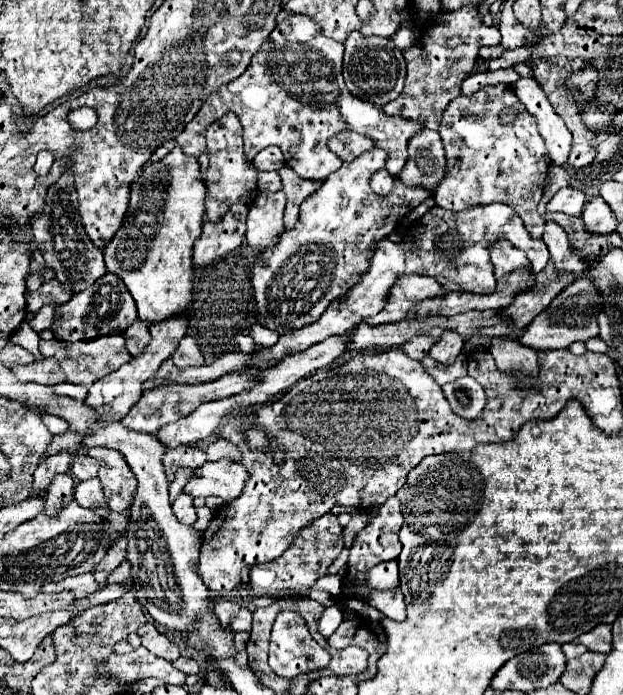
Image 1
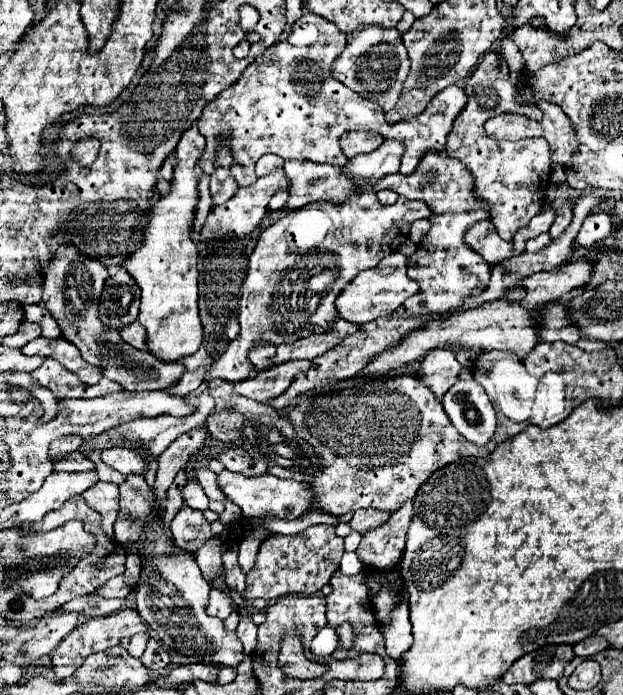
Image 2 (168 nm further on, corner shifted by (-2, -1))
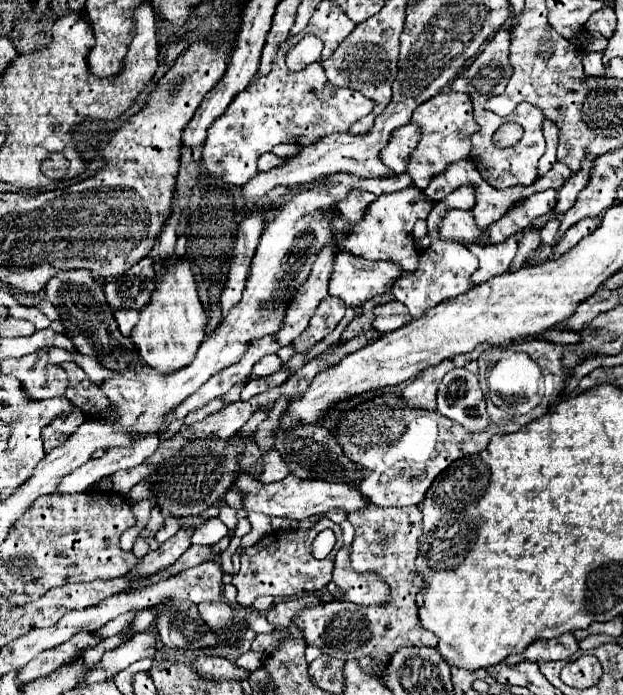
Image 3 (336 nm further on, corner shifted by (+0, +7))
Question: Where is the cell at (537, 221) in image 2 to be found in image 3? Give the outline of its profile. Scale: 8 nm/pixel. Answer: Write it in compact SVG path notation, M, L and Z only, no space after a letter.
M511 236L509 240L497 246L483 248L477 244L467 244L467 248L479 258L479 268L471 276L473 286L477 286L477 284L483 284L485 280L491 280L493 276L499 276L501 272L507 272L517 252L517 242L515 242L515 236Z

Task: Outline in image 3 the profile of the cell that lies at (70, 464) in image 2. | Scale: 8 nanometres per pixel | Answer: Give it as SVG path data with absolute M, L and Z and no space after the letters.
M45 426L45 432L41 432L41 438L43 438L43 444L45 444L45 452L49 452L49 450L61 446L61 444L67 440L65 434L53 430L51 426Z

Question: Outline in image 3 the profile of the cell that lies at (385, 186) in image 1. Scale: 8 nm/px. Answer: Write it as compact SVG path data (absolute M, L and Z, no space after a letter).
M345 172L325 176L323 180L315 180L311 188L301 190L295 194L273 218L257 246L257 252L251 262L251 270L247 276L247 284L243 290L241 302L231 308L227 318L223 318L221 326L217 328L215 334L207 336L203 344L199 346L199 352L195 360L173 372L173 374L159 374L155 370L145 370L141 374L137 372L125 372L125 374L115 374L113 378L105 380L101 384L101 390L107 394L111 404L117 404L117 428L121 432L137 432L141 440L133 444L131 448L107 448L105 456L99 460L87 460L81 468L73 470L69 476L65 476L57 488L57 494L77 494L85 492L91 484L97 480L111 476L119 470L127 470L133 466L139 466L145 462L159 446L159 432L161 432L161 420L171 412L171 408L177 408L189 394L197 392L201 384L209 380L209 376L221 372L221 368L237 364L241 356L245 354L245 348L253 340L261 340L263 336L269 336L281 328L281 320L285 318L285 308L289 306L289 300L293 300L293 292L305 284L309 276L309 268L313 266L313 260L317 258L317 252L329 244L329 236L333 236L333 226L329 224L329 212L339 214L337 204L347 198L349 190L365 190L365 192L375 192L377 196L387 194L387 192L397 192L403 188L413 186L413 178L403 172L391 180L387 178L357 178L349 176Z

